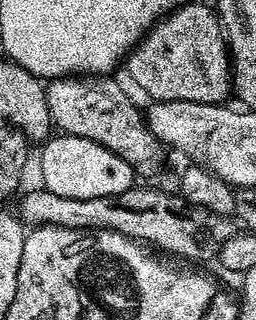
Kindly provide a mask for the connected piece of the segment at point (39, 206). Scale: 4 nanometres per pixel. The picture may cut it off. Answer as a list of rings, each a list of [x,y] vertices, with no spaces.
[[[141,184],[119,194],[88,200],[56,196],[56,192],[51,190],[37,189],[28,191],[16,207],[18,217],[30,228],[63,226],[81,230],[115,230],[144,244],[152,242],[184,258],[202,258],[205,254],[215,255],[224,242],[236,233],[236,222],[233,217],[205,210],[203,206],[189,206],[186,199],[177,193],[165,194],[162,190],[149,190]]]

